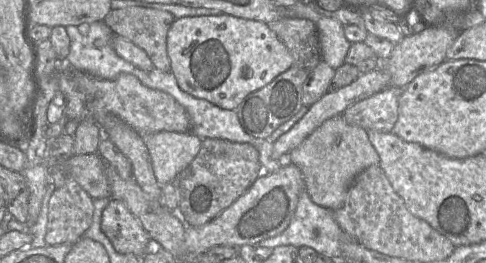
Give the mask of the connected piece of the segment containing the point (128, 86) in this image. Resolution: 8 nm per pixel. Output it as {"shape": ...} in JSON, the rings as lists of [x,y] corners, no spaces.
{"shape":[[[60,62],[59,86],[66,99],[67,120],[83,121],[93,118],[99,110],[107,110],[143,136],[160,131],[178,133],[191,131],[191,121],[186,109],[173,96],[143,85],[132,74],[121,73],[112,80],[104,80],[71,69],[66,63]]]}

